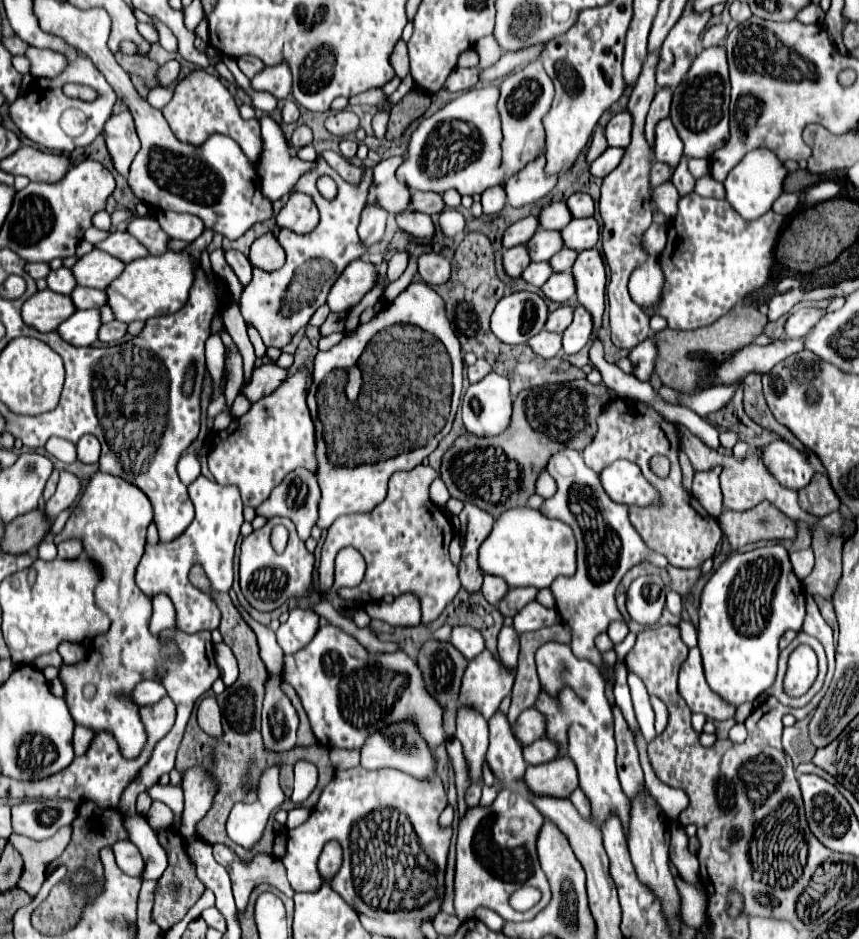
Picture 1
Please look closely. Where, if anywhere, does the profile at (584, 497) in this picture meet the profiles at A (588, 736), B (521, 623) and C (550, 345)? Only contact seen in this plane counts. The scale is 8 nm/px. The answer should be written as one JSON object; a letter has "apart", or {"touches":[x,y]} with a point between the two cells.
{"A":{"touches":[583,657]},"B":{"touches":[559,614]},"C":"apart"}

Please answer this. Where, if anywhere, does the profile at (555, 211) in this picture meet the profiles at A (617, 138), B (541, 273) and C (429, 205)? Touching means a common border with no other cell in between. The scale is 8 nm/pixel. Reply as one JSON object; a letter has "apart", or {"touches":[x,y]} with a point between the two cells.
{"A":"apart","B":"apart","C":"apart"}

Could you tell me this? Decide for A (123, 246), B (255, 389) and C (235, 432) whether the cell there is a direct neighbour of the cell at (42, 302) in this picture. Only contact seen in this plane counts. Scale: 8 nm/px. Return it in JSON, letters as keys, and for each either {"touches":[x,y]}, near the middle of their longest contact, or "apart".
{"A":"apart","B":"apart","C":"apart"}

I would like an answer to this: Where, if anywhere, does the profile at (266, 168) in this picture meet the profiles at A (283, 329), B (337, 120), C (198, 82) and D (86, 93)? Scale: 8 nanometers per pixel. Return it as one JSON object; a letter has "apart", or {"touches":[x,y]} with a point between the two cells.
{"A":{"touches":[305,175]},"B":"apart","C":{"touches":[262,143]},"D":"apart"}

